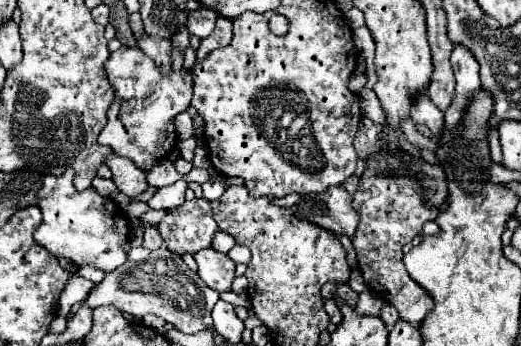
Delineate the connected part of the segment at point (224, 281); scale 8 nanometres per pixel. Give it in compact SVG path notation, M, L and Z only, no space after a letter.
M212 248L200 250L194 254L198 264L198 276L216 292L230 292L234 280L234 262Z

